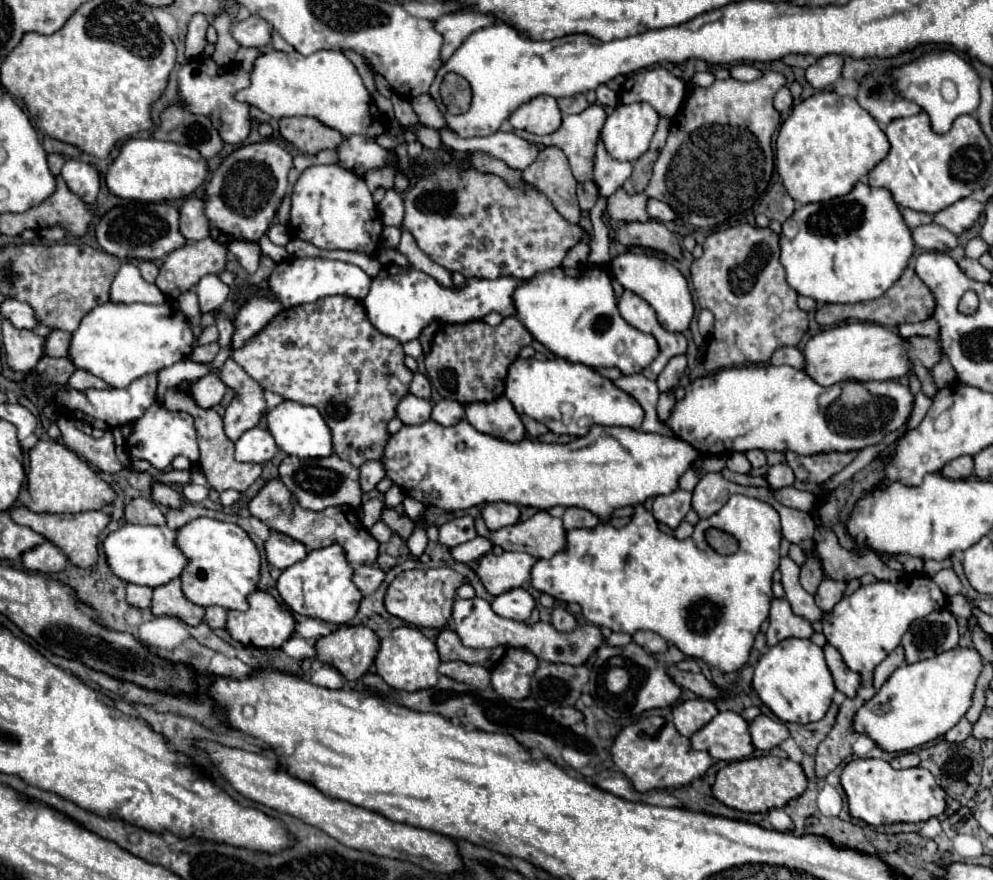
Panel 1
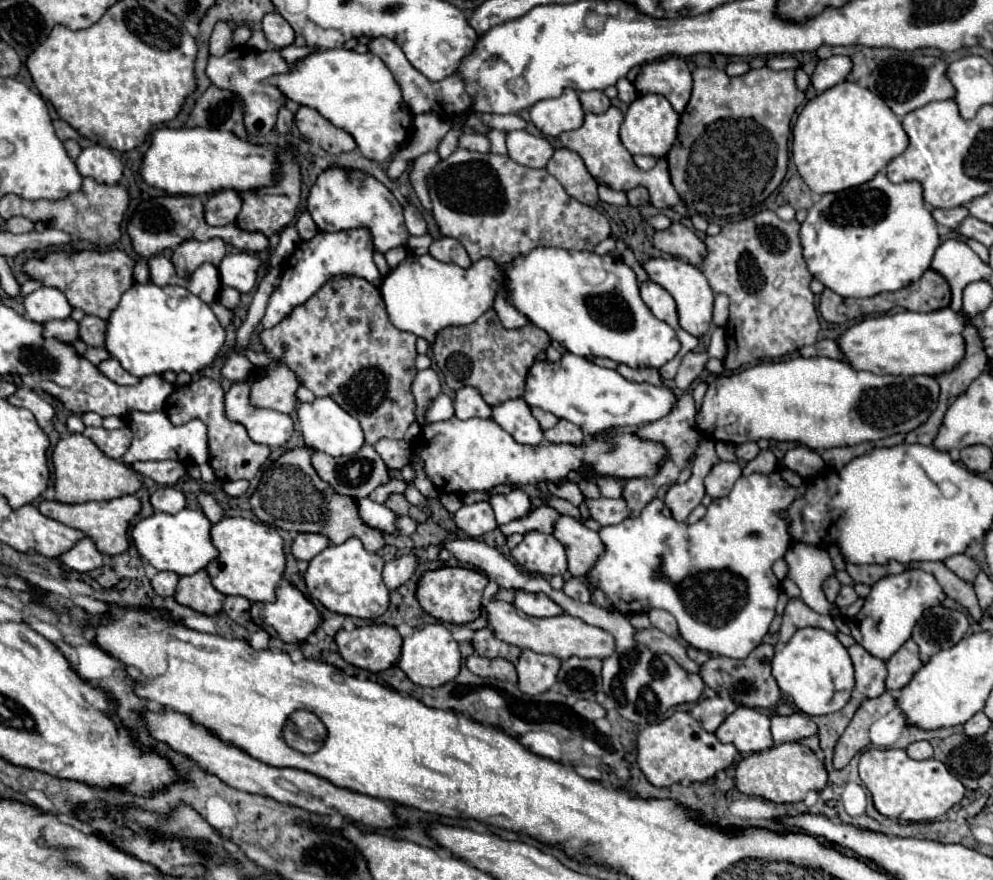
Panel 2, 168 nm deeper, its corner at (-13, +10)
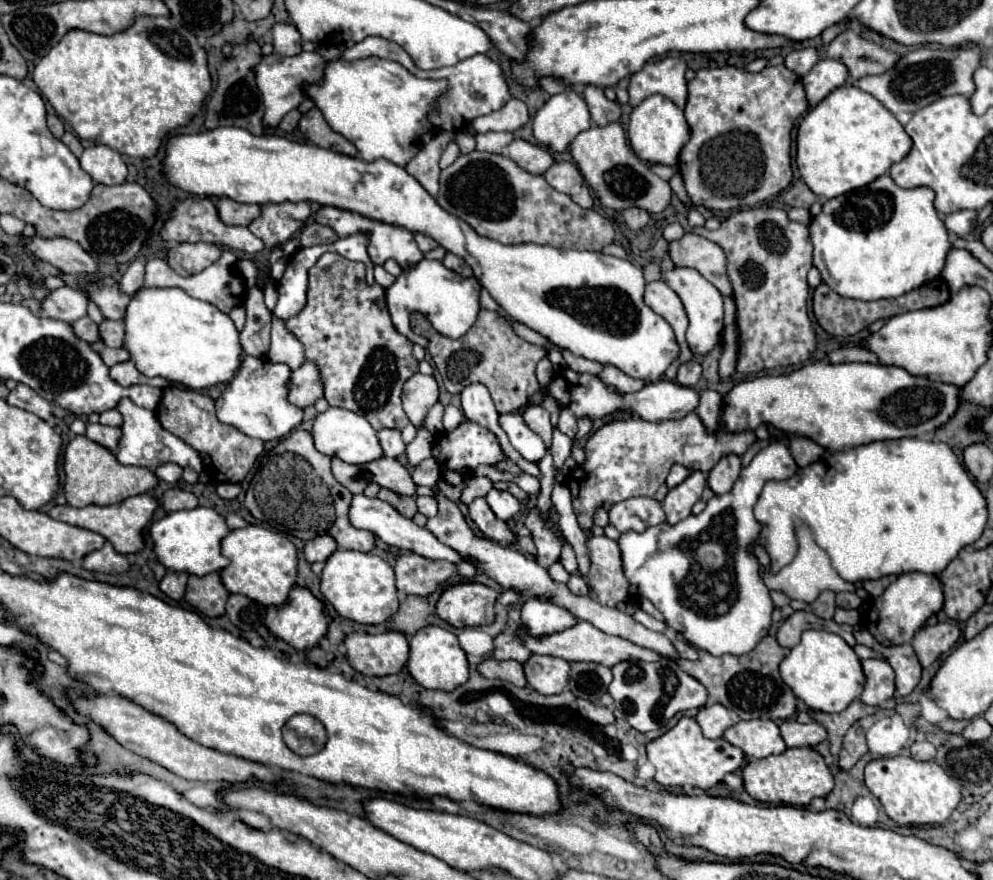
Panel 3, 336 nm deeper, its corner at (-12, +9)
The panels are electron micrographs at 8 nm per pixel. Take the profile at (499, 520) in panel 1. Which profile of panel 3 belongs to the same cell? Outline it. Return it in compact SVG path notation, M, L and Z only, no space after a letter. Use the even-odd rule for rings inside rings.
M491 489L485 499L487 499L489 507L493 509L493 513L495 513L499 519L503 519L503 521L513 519L513 517L519 513L519 509L521 509L519 501L517 501L509 491Z

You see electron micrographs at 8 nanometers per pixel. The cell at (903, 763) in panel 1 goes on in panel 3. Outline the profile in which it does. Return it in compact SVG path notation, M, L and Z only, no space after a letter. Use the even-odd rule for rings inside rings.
M915 741L909 753L915 761L931 761L935 757L935 747L929 741Z

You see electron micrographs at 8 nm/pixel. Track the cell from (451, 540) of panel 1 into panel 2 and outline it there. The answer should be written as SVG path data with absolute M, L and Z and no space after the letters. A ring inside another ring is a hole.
M476 502L470 506L462 506L454 514L454 522L456 522L456 528L468 538L480 538L486 532L494 530L498 524L494 518L494 510L488 502Z

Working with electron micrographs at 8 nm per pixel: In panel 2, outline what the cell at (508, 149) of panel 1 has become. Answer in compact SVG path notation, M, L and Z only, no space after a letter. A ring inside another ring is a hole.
M526 130L508 132L506 146L508 146L508 156L514 162L530 168L544 168L554 154L554 148L546 138L532 136Z

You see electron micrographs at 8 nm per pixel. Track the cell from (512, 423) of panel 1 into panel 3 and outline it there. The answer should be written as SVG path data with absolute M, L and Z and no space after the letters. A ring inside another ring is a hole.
M505 413L499 417L501 427L505 429L505 433L509 435L511 445L531 463L539 463L541 457L545 455L547 447L541 441L541 437L537 437L537 433L533 433L521 419L521 415L517 413Z

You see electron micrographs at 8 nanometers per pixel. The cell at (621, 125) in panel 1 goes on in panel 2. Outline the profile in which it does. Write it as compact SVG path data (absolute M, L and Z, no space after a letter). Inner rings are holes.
M646 94L638 96L624 116L624 122L620 126L620 138L622 144L630 154L650 154L654 158L664 158L670 150L672 142L676 140L676 128L678 128L678 112L670 106L670 102L660 94Z

